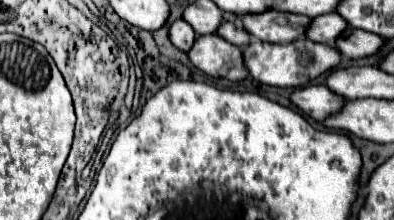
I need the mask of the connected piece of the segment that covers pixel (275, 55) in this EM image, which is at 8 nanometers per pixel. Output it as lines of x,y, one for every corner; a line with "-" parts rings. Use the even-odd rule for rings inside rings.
308,38
294,40
290,44
270,44
270,42
254,40
244,50
244,62
246,62
250,76
262,84
278,86
278,88
302,88
310,80
336,68
340,64
340,58
342,58
342,54
338,52
338,48
320,44
320,42
312,42

